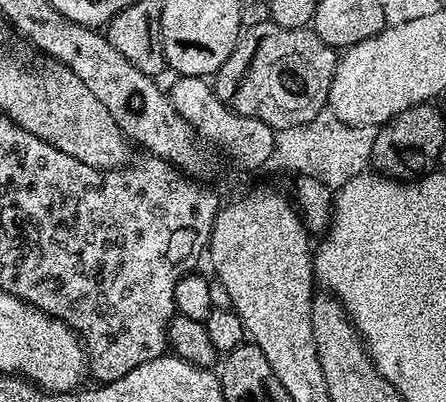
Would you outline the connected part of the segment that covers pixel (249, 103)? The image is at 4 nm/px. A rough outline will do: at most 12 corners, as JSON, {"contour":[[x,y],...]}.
{"contour":[[311,28],[242,33],[211,85],[278,132],[322,117],[338,51]]}

